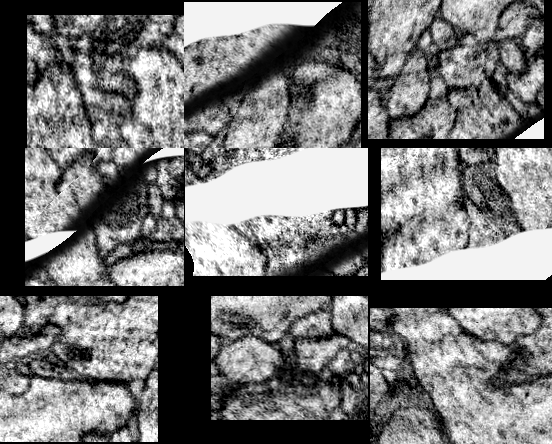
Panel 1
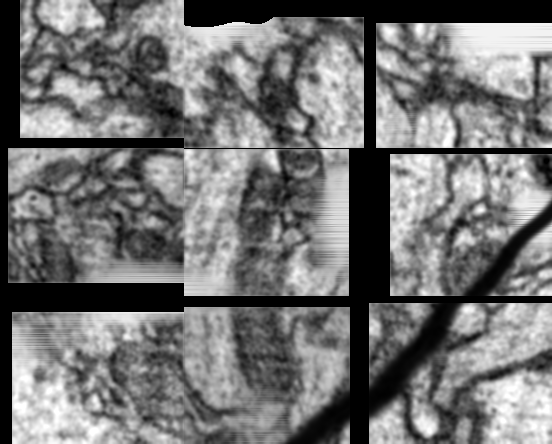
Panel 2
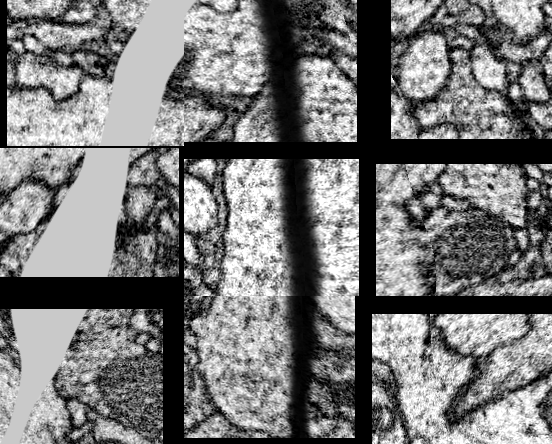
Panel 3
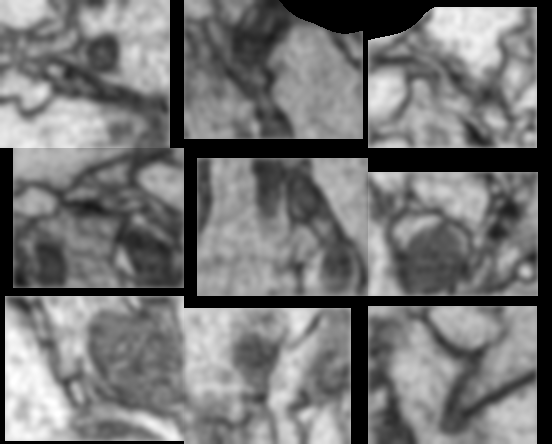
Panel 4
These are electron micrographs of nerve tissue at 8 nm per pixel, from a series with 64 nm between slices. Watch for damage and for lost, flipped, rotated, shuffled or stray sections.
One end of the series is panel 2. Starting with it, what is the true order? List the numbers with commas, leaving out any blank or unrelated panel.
2, 4, 3, 1

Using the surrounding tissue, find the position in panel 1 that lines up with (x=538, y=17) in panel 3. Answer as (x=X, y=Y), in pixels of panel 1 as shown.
(x=495, y=28)

